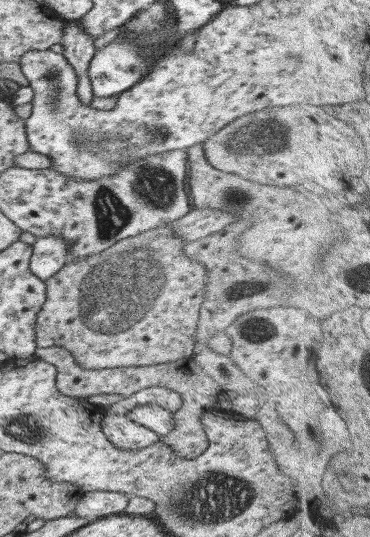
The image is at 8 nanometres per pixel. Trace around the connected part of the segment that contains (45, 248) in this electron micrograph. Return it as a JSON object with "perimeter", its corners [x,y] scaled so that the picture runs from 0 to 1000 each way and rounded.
{"perimeter":[[[141,434],[103,441],[86,460],[89,469],[78,486],[86,510],[116,521],[146,514],[192,484],[192,466],[184,466],[184,458],[184,449]]]}

